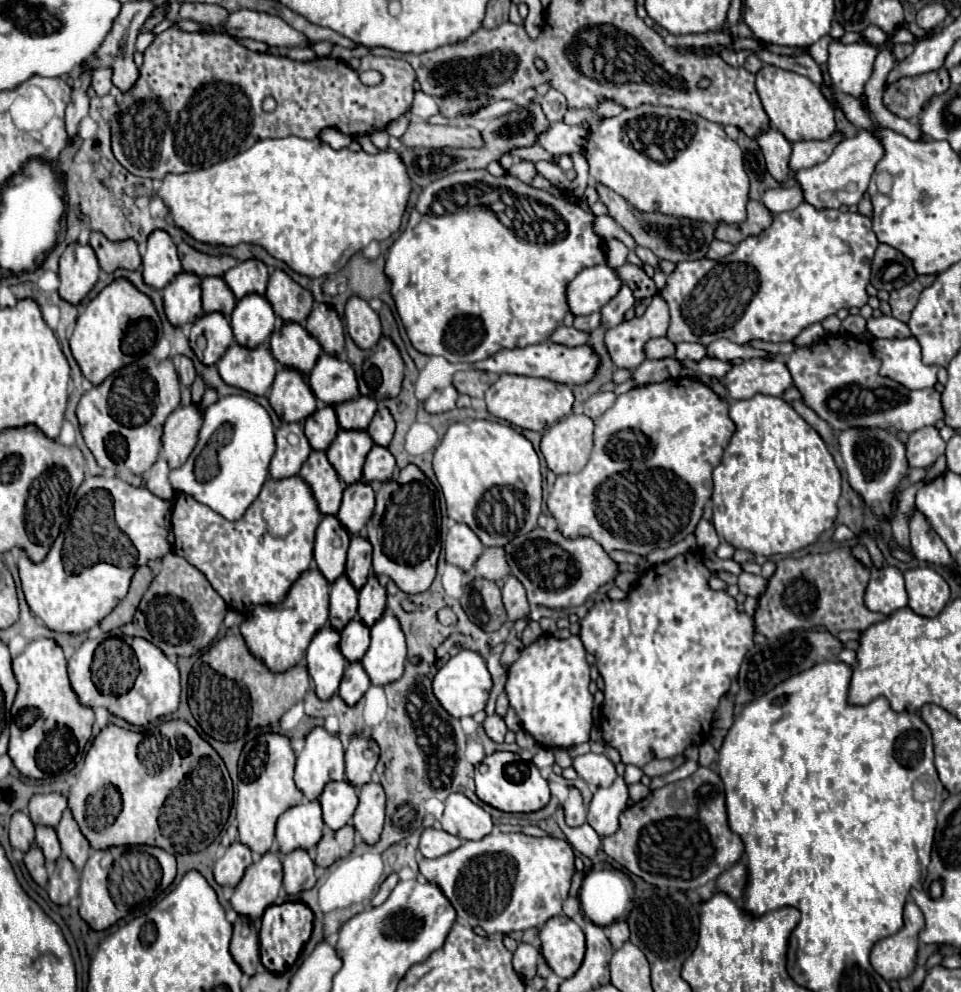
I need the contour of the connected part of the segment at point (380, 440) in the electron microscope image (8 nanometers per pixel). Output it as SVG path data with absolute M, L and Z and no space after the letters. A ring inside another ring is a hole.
M379 403L379 409L373 417L373 421L367 427L367 433L371 435L375 445L383 445L387 447L393 439L393 431L395 431L395 421L391 417L391 413L383 407L383 403Z

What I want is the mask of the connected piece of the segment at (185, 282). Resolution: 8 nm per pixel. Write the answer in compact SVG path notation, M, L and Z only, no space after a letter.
M179 273L163 289L163 309L173 327L183 327L201 317L201 279L193 273Z

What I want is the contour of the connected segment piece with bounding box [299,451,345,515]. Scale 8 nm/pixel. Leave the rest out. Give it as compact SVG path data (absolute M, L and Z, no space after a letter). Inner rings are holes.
M311 451L309 459L299 471L299 477L311 487L311 493L323 515L337 515L345 483L337 477L335 469L321 451Z

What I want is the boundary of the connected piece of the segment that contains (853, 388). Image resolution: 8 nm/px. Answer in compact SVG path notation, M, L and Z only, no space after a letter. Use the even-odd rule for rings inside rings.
M827 335L825 341L811 347L797 347L785 361L793 377L793 387L799 389L803 403L837 433L851 427L881 427L913 433L943 417L941 397L935 389L909 391L897 381L879 375L879 361L875 361L871 345L857 337Z

